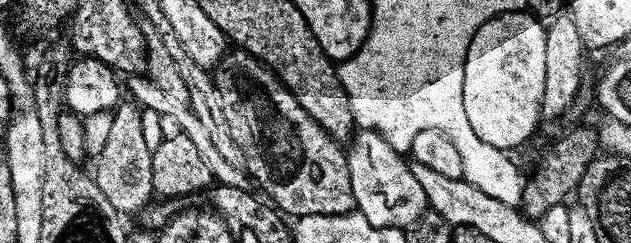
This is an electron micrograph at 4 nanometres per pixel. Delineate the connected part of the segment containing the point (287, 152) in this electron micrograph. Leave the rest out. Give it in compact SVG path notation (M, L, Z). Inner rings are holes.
M228 50L217 67L213 78L215 87L221 93L223 120L229 129L229 137L233 137L237 149L241 149L243 167L250 182L256 183L254 186L287 217L352 214L356 206L344 144L329 137L329 133L325 133L325 129L321 129L321 125L317 125L317 121L301 109L297 97L283 86L274 71L259 60L252 59L248 51Z

